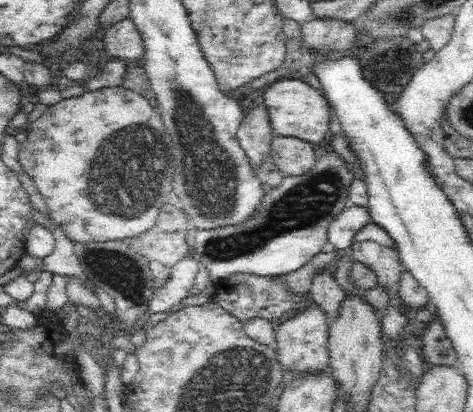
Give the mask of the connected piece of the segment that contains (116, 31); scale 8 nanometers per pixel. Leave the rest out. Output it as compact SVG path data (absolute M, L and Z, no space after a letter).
M130 17L113 23L101 33L101 36L109 57L136 61L144 55L143 39Z

